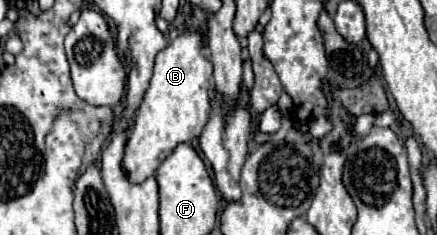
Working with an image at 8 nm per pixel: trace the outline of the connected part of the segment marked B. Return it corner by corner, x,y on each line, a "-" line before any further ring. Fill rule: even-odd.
186,28
180,36
156,54
154,74
144,100
138,108
132,136
126,146
124,168
132,182
142,182
152,176
162,160
172,154
180,142
196,140
210,118
210,88
212,62
202,54
204,34
200,28

